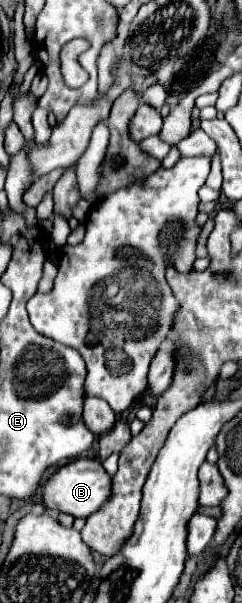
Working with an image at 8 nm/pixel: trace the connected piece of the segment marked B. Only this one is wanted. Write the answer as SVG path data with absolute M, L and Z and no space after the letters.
M79 458L73 460L61 468L57 468L45 482L43 486L43 506L49 510L65 512L71 516L83 516L87 518L89 514L97 512L101 504L111 496L111 478L103 470L99 460L89 460L89 458Z

